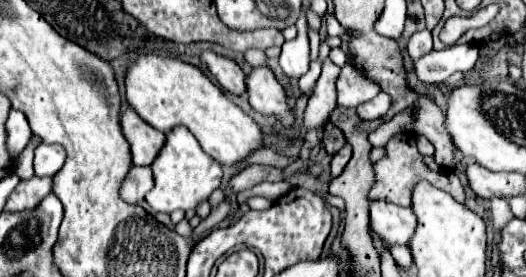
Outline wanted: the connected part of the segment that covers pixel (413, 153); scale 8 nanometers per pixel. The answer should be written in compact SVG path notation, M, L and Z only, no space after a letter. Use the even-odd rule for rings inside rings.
M400 131L396 135L392 135L392 139L386 143L384 149L386 149L386 155L378 163L374 163L376 181L370 189L370 195L368 195L370 199L382 199L382 201L390 201L390 203L396 203L396 205L402 205L402 207L410 207L410 189L412 189L412 185L418 183L420 179L426 179L434 187L438 187L442 191L448 191L456 201L464 203L464 187L462 187L460 179L456 177L456 173L446 169L446 167L436 165L432 159L428 163L426 157L416 147L414 133Z

